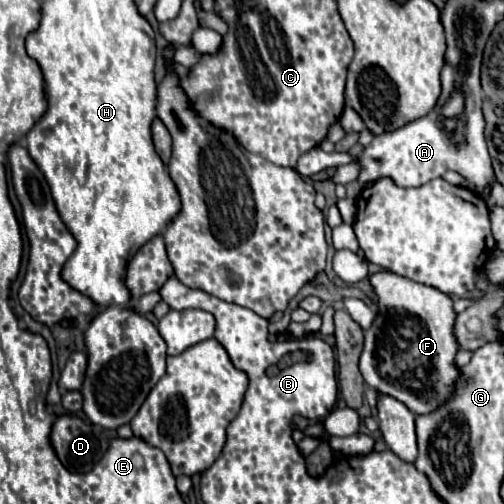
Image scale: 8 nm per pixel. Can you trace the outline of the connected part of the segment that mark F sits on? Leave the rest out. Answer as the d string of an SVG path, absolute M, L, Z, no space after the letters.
M391 271L369 275L375 295L375 323L365 331L359 369L367 385L387 393L409 407L415 415L429 415L455 397L461 367L455 365L459 343L455 343L453 299L435 287L415 283Z

